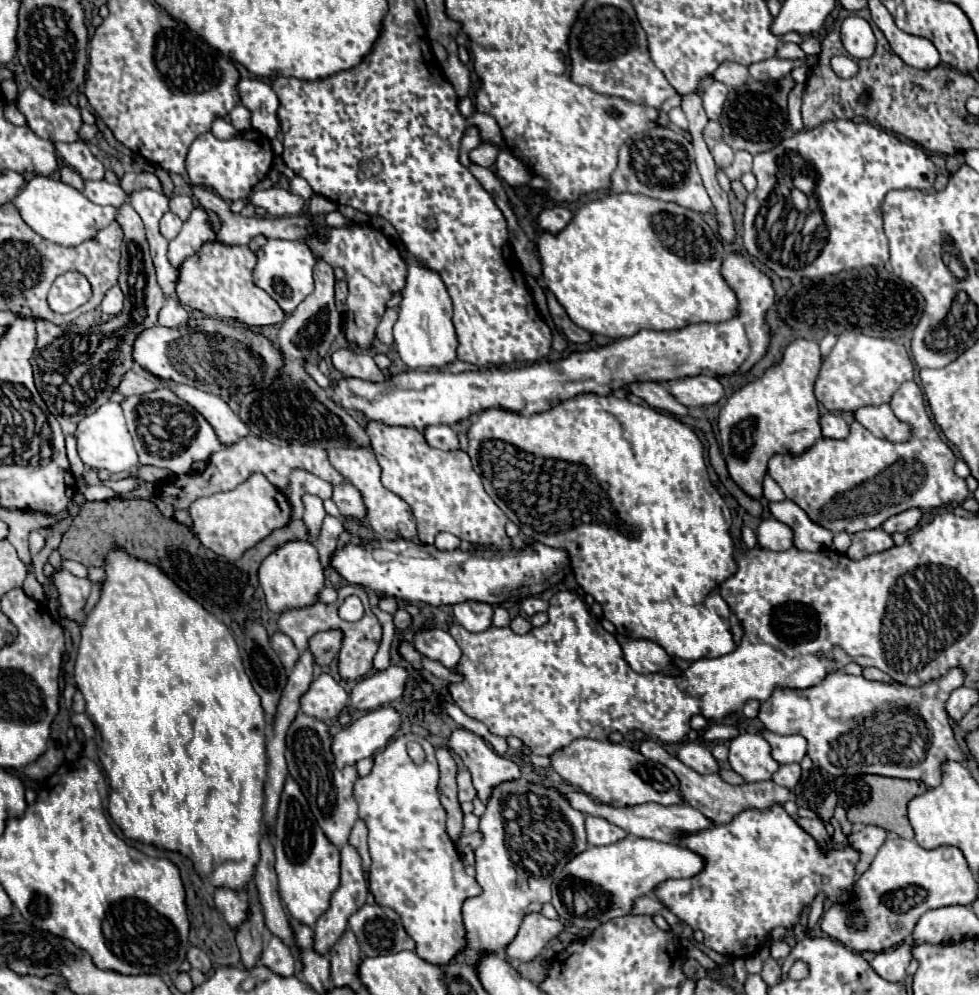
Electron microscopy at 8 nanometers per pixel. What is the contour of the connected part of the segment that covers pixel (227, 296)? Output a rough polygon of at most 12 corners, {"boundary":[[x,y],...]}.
{"boundary":[[205,242],[179,268],[179,300],[245,326],[285,320],[251,280],[249,246]]}

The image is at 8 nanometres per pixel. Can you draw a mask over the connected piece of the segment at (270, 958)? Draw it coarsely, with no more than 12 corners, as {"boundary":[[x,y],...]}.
{"boundary":[[271,936],[261,962],[279,976],[295,974],[293,950]]}

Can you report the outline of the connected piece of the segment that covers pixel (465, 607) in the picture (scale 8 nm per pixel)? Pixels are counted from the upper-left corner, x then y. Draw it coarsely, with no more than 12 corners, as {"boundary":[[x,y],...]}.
{"boundary":[[467,600],[453,604],[457,622],[469,632],[491,626],[493,606]]}

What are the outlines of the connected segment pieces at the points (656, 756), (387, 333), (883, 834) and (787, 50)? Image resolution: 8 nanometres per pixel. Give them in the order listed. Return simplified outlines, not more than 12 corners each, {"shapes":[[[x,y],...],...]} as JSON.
{"shapes":[[[645,740],[641,754],[661,760],[681,780],[683,800],[727,824],[743,810],[795,800],[771,780],[727,784],[699,774]],[[389,308],[381,318],[375,338],[393,344],[397,310]],[[863,826],[849,834],[849,846],[861,852],[857,874],[871,866],[889,832]],[[797,44],[777,48],[777,58],[805,58]]]}

